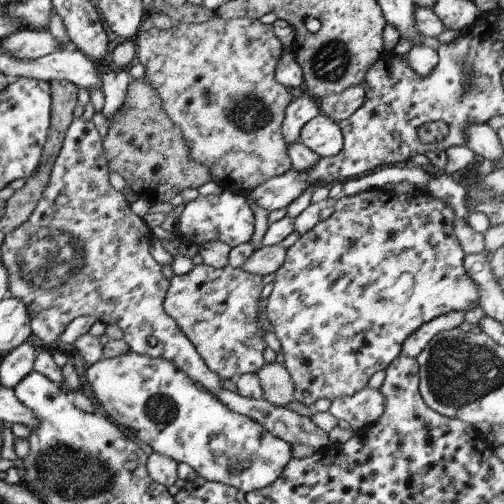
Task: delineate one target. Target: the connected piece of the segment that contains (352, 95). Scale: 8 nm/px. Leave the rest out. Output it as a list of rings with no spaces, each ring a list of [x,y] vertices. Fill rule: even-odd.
[[[362,84],[348,87],[342,92],[327,96],[321,99],[320,110],[329,119],[337,123],[352,116],[360,105],[364,104],[366,91]]]

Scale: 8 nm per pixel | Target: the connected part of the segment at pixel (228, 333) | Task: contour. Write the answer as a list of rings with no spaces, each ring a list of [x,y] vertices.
[[[202,263],[192,266],[188,272],[175,274],[169,280],[163,302],[166,314],[176,321],[178,328],[188,337],[198,354],[204,359],[206,366],[216,372],[220,379],[236,380],[240,375],[256,373],[265,364],[262,353],[267,347],[263,337],[266,331],[258,324],[258,314],[262,311],[260,293],[263,286],[263,277],[232,268],[229,264],[217,269]]]

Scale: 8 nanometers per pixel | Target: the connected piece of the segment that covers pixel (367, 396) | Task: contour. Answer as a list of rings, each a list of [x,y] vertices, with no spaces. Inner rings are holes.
[[[364,387],[352,396],[335,398],[329,411],[338,420],[348,422],[355,432],[374,424],[384,412],[385,398],[379,389]]]

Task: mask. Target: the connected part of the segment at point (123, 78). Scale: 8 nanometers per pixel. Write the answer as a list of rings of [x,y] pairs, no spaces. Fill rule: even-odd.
[[[128,69],[103,74],[101,91],[104,93],[105,105],[101,112],[110,121],[122,108],[131,79]]]

